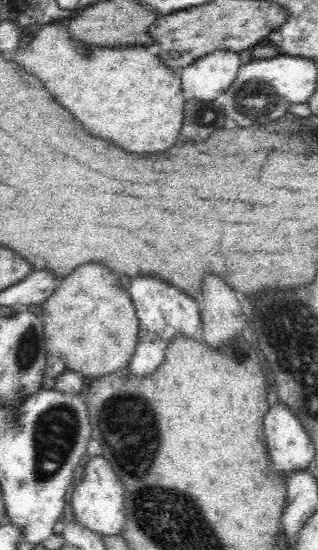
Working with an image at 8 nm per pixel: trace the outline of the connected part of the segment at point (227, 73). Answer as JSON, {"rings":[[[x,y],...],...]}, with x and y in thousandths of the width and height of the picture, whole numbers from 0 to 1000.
{"rings":[[[698,91],[623,105],[560,131],[579,178],[673,182],[698,176],[736,151],[767,111],[767,98]]]}

